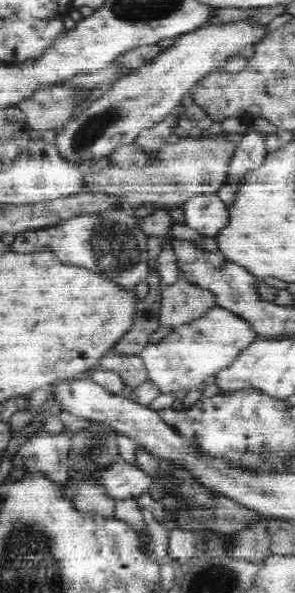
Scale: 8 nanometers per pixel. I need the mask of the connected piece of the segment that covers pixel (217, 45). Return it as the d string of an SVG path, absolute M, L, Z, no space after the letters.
M250 18L245 20L233 20L224 24L205 24L197 29L183 34L177 34L173 44L155 54L151 59L146 61L133 72L116 78L114 83L105 87L101 98L91 102L88 108L80 111L77 116L63 124L56 136L56 147L60 155L67 161L78 163L80 160L89 160L96 157L106 157L113 148L121 144L131 144L143 128L151 128L154 124L161 122L173 108L181 105L185 92L197 86L197 83L205 76L210 75L213 71L223 70L227 60L231 56L239 54L247 46L255 46L261 42L269 32L267 23L251 21Z

